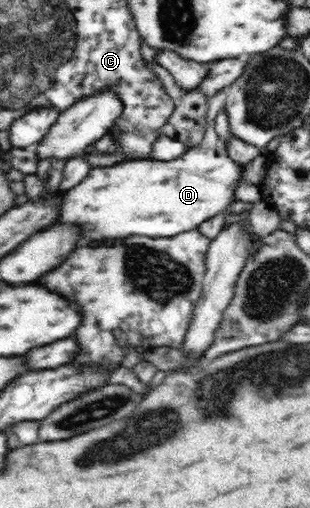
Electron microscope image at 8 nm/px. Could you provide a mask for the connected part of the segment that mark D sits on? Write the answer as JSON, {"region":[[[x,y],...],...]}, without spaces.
{"region":[[[228,86],[209,96],[206,136],[202,144],[190,147],[184,156],[169,161],[152,158],[92,167],[86,178],[67,189],[52,189],[36,174],[24,173],[23,194],[27,202],[45,200],[53,204],[55,215],[48,227],[71,226],[80,243],[84,243],[82,238],[104,242],[128,238],[132,234],[164,238],[222,212],[222,206],[234,200],[231,186],[242,172],[242,168],[228,158],[226,145],[214,130],[215,118],[225,107],[226,88]]]}

